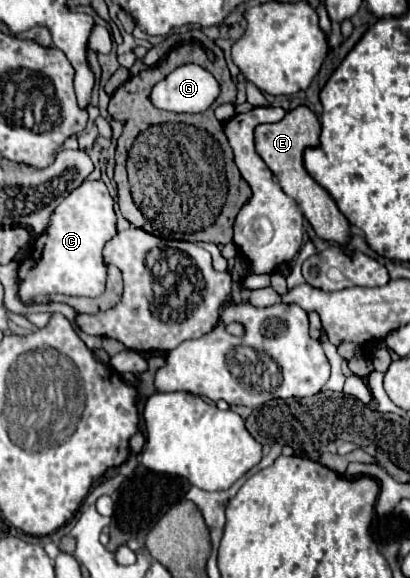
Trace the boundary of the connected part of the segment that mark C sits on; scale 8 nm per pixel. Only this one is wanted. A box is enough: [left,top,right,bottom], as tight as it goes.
[19,179,115,303]

